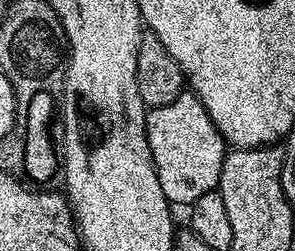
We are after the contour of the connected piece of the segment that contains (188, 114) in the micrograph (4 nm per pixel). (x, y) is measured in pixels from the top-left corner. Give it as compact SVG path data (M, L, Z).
M184 90L176 102L149 109L146 113L146 133L148 146L152 150L152 162L160 178L160 190L164 190L171 205L189 206L200 198L200 194L217 189L228 145L216 130L212 118L208 118L208 110L194 97L193 92Z

